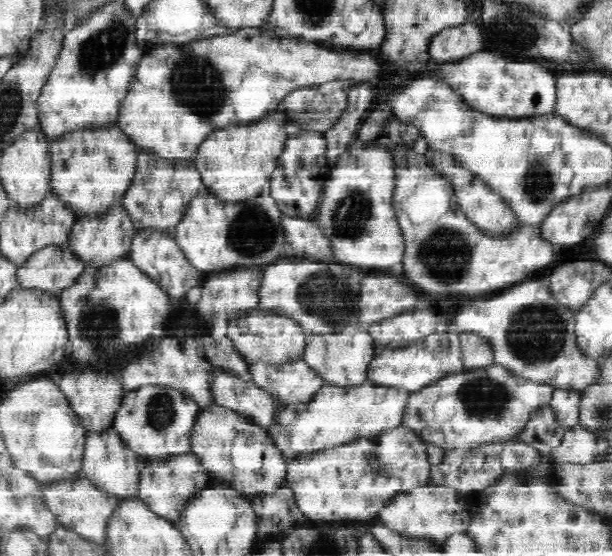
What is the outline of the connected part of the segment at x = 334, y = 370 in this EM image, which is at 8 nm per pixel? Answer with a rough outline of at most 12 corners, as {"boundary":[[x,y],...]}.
{"boundary":[[355,322],[307,334],[302,357],[329,384],[359,385],[376,351]]}

